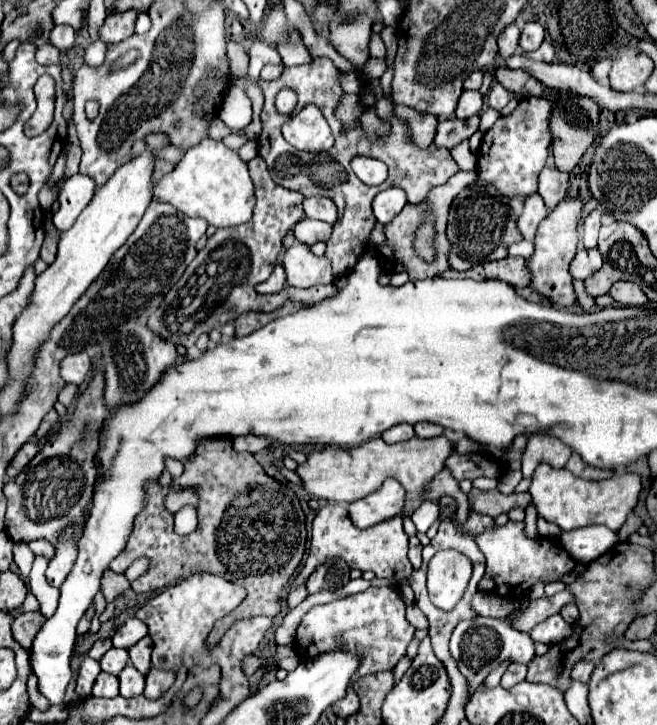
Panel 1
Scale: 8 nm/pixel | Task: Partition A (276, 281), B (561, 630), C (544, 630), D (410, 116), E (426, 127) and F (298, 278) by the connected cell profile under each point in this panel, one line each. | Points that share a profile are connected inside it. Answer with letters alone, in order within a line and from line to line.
A
B C
D E
F

